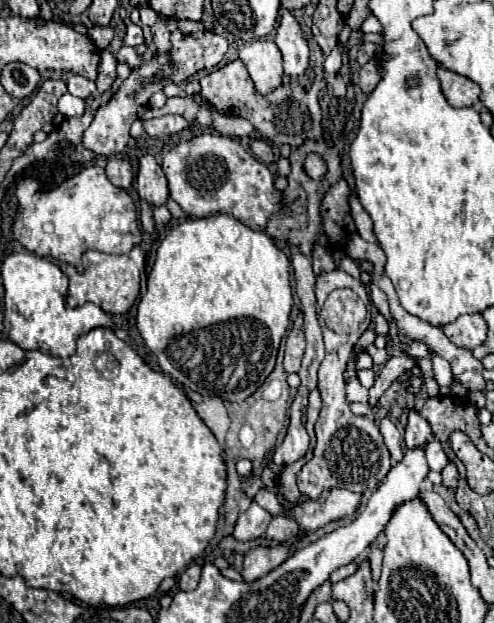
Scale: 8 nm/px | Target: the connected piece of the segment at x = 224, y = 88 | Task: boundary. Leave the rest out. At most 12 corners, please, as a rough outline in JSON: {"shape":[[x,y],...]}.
{"shape":[[241,59],[201,79],[201,95],[269,141],[323,137],[317,97],[295,81],[259,95]]}

